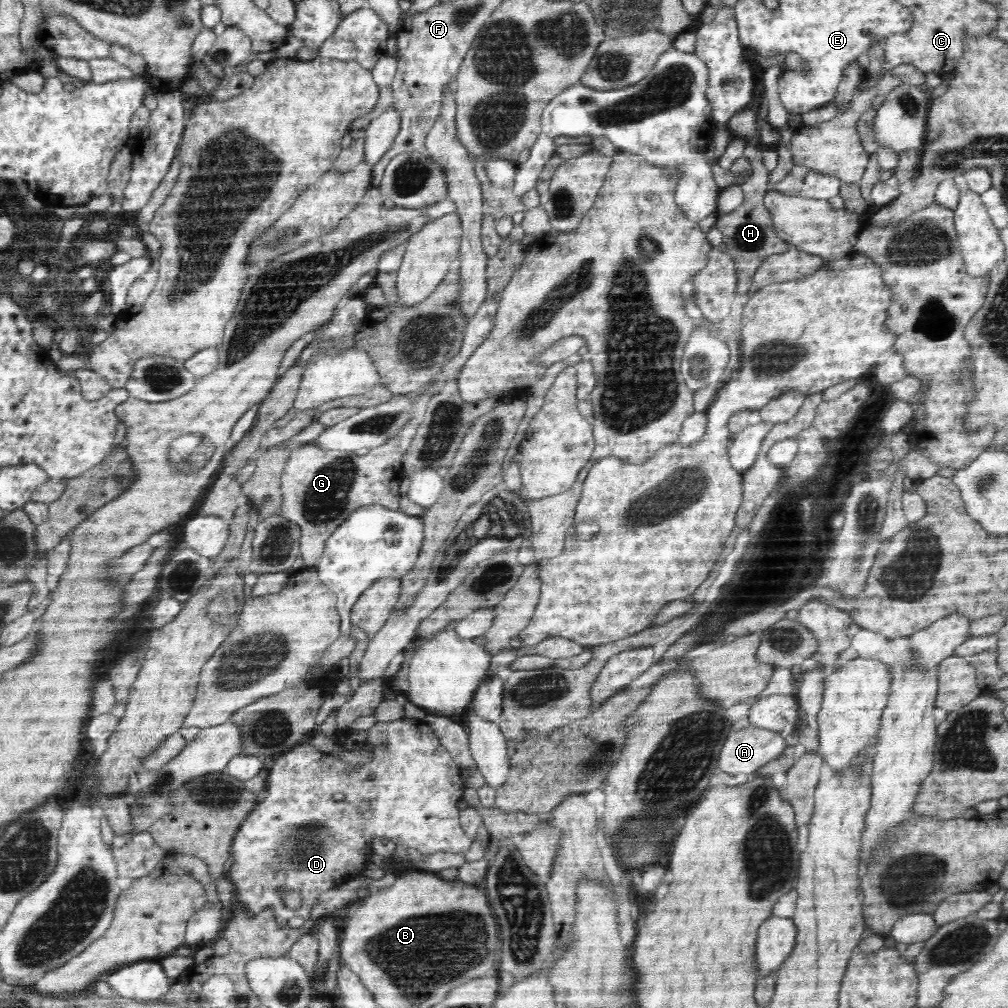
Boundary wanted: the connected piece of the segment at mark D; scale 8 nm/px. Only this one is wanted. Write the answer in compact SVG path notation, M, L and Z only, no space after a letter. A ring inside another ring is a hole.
M426 720L378 721L368 730L350 728L336 732L334 737L340 748L348 752L372 752L372 760L365 764L350 764L340 756L323 753L308 743L276 757L270 778L267 778L268 796L264 802L258 802L238 828L231 848L232 865L227 877L235 887L238 910L260 914L266 908L272 908L276 916L274 920L281 927L298 928L310 918L320 894L362 876L370 862L368 858L372 858L372 844L376 838L392 840L402 848L414 848L422 854L452 851L465 855L473 843L474 838L463 830L459 821L466 791L460 781L461 768L453 762ZM370 774L374 774L374 780L368 780ZM282 890L300 892L300 896L306 894L306 914L290 910L282 900Z

